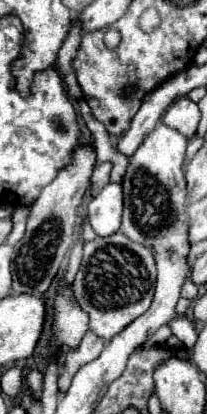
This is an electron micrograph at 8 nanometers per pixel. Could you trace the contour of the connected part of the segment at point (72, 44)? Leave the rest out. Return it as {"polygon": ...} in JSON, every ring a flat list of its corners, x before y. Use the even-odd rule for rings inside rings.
{"polygon":[[73,26,73,30,67,34,61,50,59,50,59,56,57,56,57,68,59,72,63,74,65,78,65,84,69,88,69,94,73,98,81,98,81,90,79,90,79,84,75,82,75,74,71,70,71,62,79,50,79,42,81,42,81,30,79,26]]}

